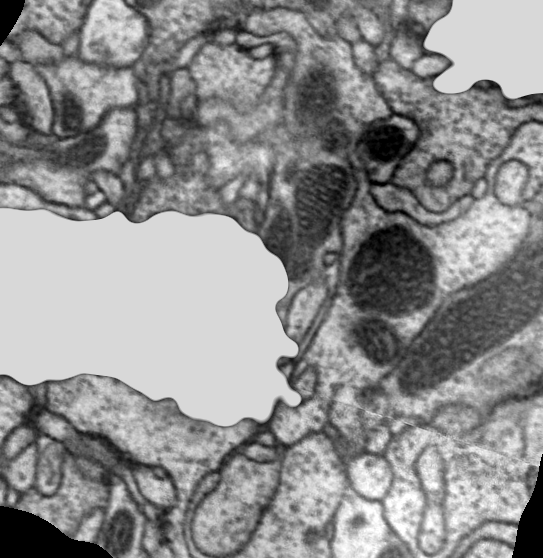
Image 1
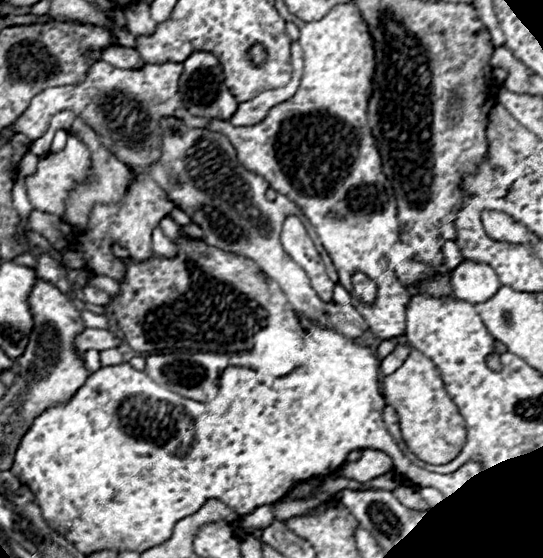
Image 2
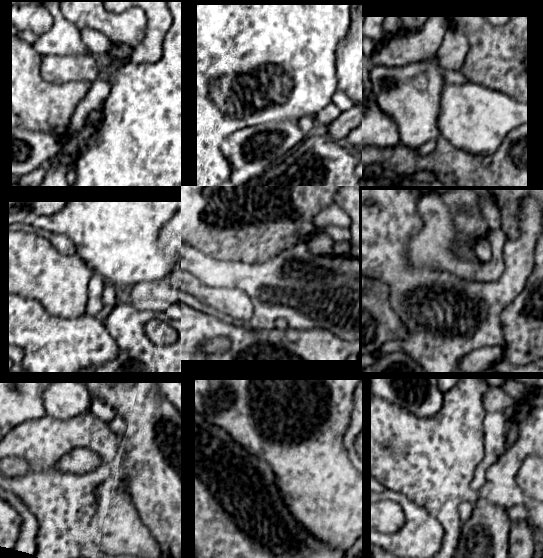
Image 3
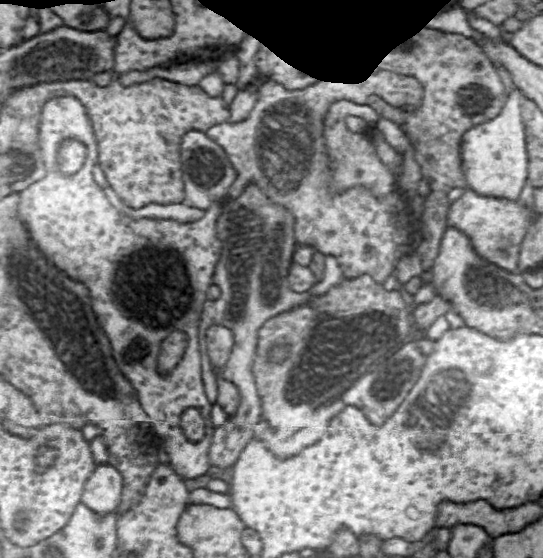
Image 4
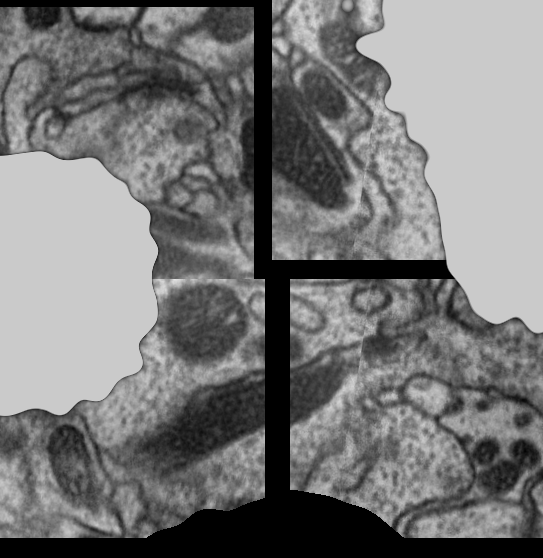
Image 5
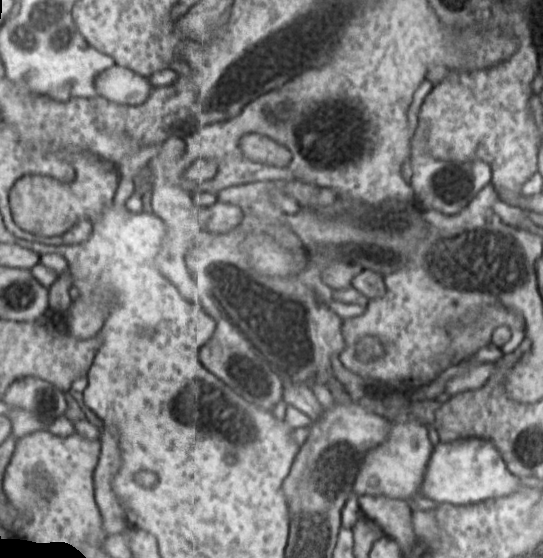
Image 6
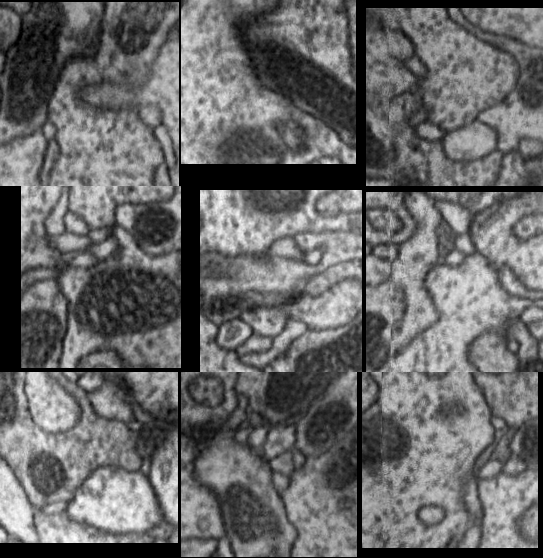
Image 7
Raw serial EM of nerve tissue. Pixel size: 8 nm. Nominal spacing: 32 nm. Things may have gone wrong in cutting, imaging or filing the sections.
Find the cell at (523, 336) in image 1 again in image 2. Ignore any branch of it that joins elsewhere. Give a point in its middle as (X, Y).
(426, 51)

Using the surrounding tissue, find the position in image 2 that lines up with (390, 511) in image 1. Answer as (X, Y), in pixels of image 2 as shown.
(514, 282)

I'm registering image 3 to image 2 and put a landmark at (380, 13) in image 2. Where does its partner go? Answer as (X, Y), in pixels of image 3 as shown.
(321, 553)

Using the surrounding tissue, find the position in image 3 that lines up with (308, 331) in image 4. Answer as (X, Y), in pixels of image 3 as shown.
(269, 220)

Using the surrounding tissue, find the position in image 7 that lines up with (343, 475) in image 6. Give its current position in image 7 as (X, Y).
(233, 519)

